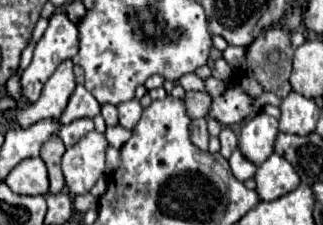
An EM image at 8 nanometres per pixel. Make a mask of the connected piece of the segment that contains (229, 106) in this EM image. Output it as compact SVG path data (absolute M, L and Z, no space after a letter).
M234 76L228 90L220 98L212 98L208 118L218 120L222 126L232 126L232 124L248 120L250 116L260 114L262 110L264 106L256 106L256 98L246 94L240 88L238 78Z

